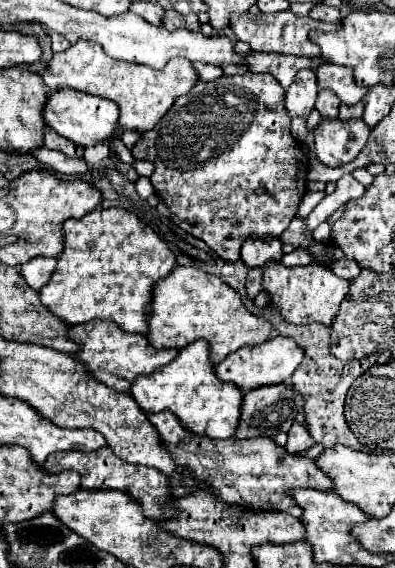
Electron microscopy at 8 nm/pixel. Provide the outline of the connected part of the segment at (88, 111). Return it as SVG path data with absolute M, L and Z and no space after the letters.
M64 87L48 95L42 117L44 117L44 123L56 133L60 133L62 137L74 143L80 143L82 147L88 147L88 145L96 145L98 141L110 139L116 133L114 123L118 123L118 105L114 101L96 97L96 95L86 95L70 87Z

